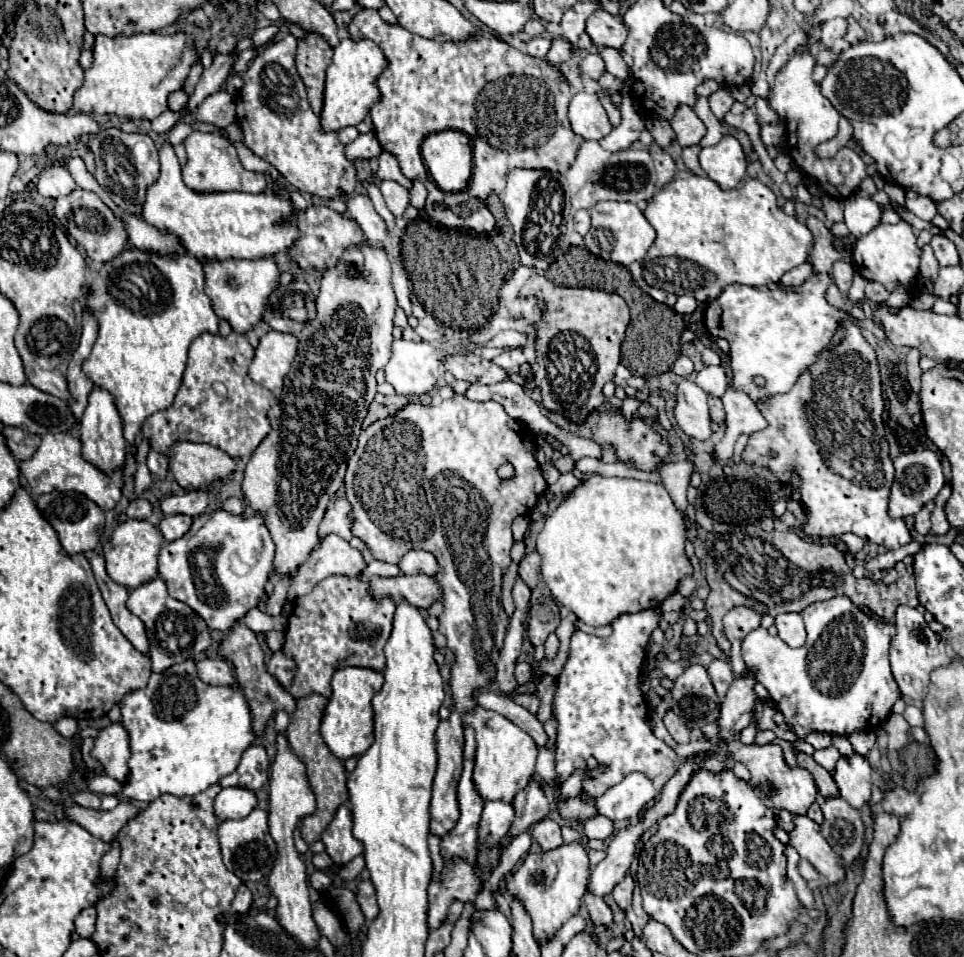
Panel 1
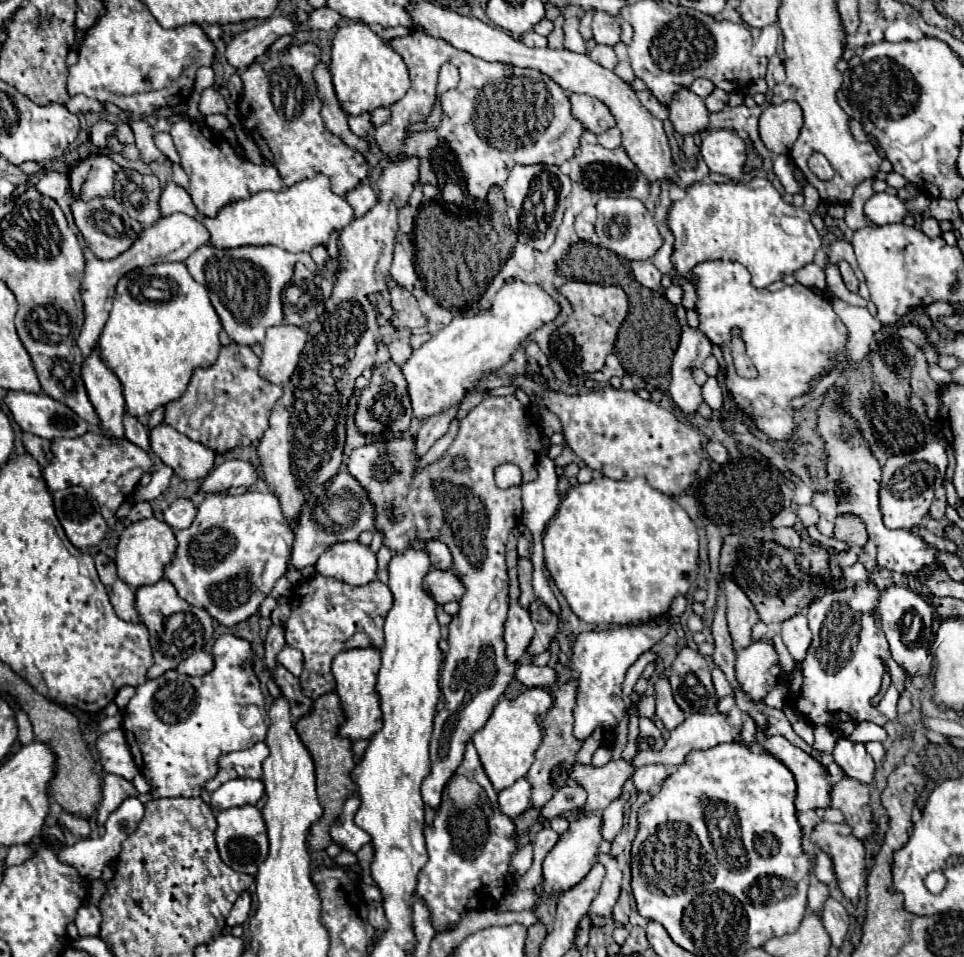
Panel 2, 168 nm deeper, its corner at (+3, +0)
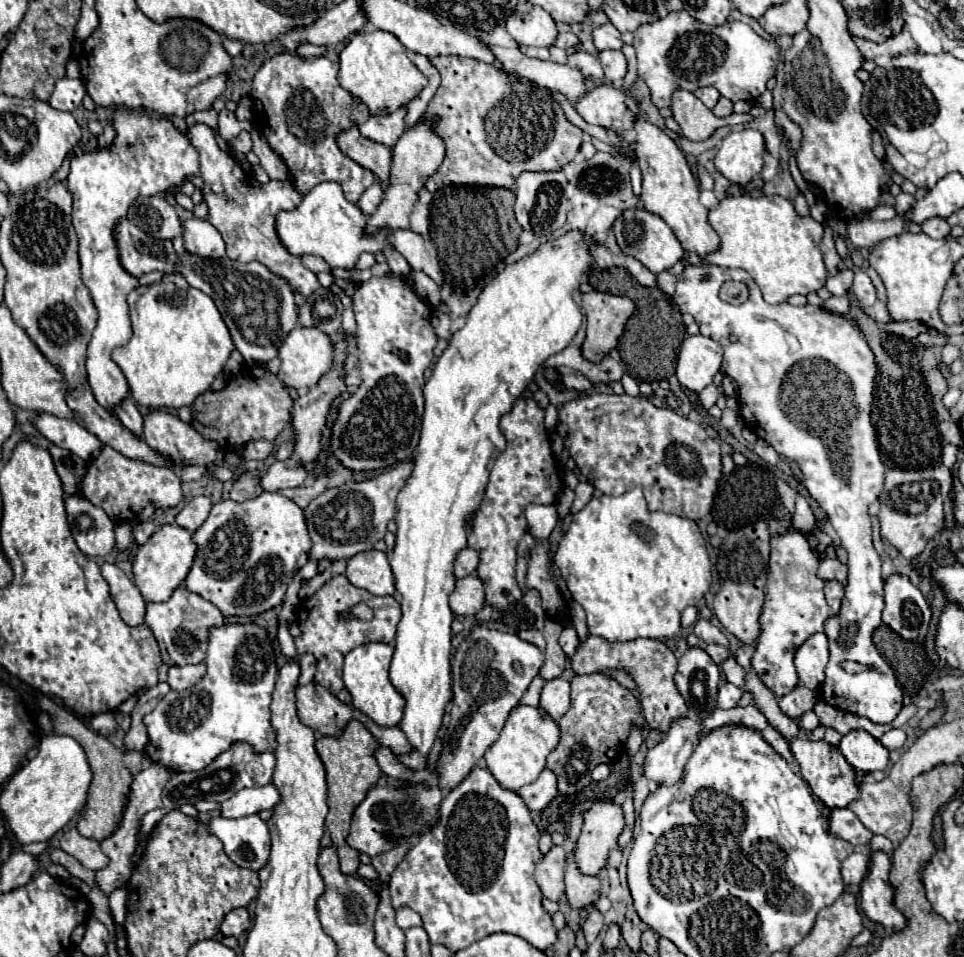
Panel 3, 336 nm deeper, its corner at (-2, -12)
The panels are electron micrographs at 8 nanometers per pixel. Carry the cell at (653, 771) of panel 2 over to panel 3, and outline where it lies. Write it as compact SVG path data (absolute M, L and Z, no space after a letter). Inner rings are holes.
M686 717L672 721L664 741L648 749L644 759L644 777L656 785L674 785L682 779L682 769L698 741L700 723Z

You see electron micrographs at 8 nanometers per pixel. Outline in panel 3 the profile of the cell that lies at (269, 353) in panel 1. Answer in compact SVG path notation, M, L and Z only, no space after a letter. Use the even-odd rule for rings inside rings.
M294 327L284 343L280 345L278 357L282 361L282 367L278 371L278 379L296 391L306 391L312 385L318 383L318 379L330 369L332 365L332 341L326 333L320 329L308 329L308 327Z

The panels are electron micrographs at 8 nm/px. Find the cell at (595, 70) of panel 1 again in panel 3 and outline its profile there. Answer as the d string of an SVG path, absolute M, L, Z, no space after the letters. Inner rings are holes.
M600 51L600 63L604 69L604 77L618 85L626 75L626 59L622 51Z

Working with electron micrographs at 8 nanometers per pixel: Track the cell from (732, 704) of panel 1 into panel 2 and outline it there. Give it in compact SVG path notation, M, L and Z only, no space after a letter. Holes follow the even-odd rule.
M763 639L753 641L749 647L737 655L737 681L743 691L753 701L763 701L763 697L777 685L781 665L775 647Z

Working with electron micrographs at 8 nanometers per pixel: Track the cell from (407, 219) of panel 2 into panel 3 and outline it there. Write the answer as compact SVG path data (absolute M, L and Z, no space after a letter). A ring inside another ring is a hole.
M398 229L396 235L392 233L390 243L396 245L396 251L410 263L414 271L424 271L436 283L444 283L442 269L436 257L436 247L430 239L424 239L420 233L412 229Z

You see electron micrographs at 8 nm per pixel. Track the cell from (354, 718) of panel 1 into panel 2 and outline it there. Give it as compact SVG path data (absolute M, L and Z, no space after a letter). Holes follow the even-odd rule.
M359 647L359 649L347 649L341 651L333 659L333 675L335 675L335 691L341 697L343 711L347 715L347 721L343 727L339 727L339 733L343 737L349 737L351 741L369 739L379 731L379 725L383 725L381 713L379 713L379 693L375 693L375 681L381 667L381 651L375 647Z

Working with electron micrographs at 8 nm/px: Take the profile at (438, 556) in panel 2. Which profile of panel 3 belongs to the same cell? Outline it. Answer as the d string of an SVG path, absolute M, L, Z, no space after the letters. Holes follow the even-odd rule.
M462 549L456 553L456 559L454 559L454 577L460 579L460 577L468 577L476 571L476 565L478 565L478 553L474 549Z

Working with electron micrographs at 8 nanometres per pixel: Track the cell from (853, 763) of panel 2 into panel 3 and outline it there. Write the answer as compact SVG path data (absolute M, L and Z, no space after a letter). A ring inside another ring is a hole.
M852 731L844 735L838 749L856 771L884 771L888 765L888 749L866 731Z

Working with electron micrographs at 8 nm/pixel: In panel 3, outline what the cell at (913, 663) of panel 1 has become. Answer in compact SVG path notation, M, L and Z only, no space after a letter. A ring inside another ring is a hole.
M892 575L884 585L884 599L884 625L896 631L904 641L924 641L932 611L920 589L914 587L908 577Z

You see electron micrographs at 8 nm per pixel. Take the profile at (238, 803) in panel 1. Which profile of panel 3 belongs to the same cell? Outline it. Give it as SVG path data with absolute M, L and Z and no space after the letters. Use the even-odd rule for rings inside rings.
M272 783L264 787L250 787L238 791L234 797L220 803L220 815L228 819L246 817L260 813L264 809L274 809L274 805L280 801L280 795Z

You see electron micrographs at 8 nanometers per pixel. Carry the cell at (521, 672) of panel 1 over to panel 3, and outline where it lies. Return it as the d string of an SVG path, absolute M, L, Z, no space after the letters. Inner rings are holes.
M560 677L546 681L540 693L540 707L558 721L570 707L570 683Z

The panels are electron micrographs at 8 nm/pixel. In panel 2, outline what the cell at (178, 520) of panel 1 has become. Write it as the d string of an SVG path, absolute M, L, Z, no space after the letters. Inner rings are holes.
M181 497L181 499L175 499L167 507L167 511L163 515L165 515L165 521L173 529L187 529L193 523L195 515L197 515L197 507L195 507L195 501L193 499Z

